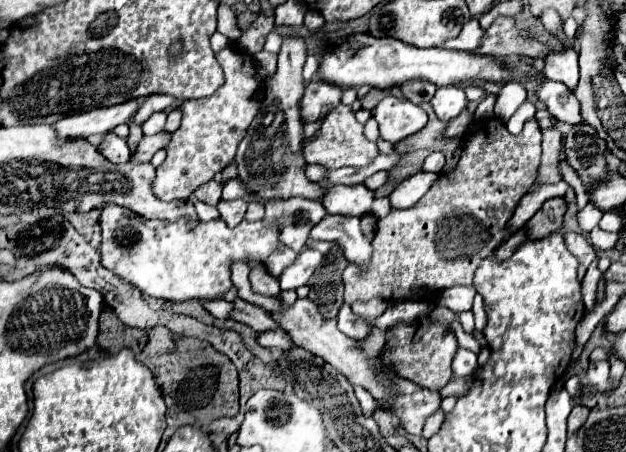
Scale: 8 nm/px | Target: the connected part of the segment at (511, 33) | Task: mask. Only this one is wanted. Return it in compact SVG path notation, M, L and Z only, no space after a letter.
M499 16L487 28L481 44L475 52L489 54L489 56L505 56L505 54L523 54L523 56L539 56L549 52L541 42L535 38L521 38L519 28L515 26L513 18Z

